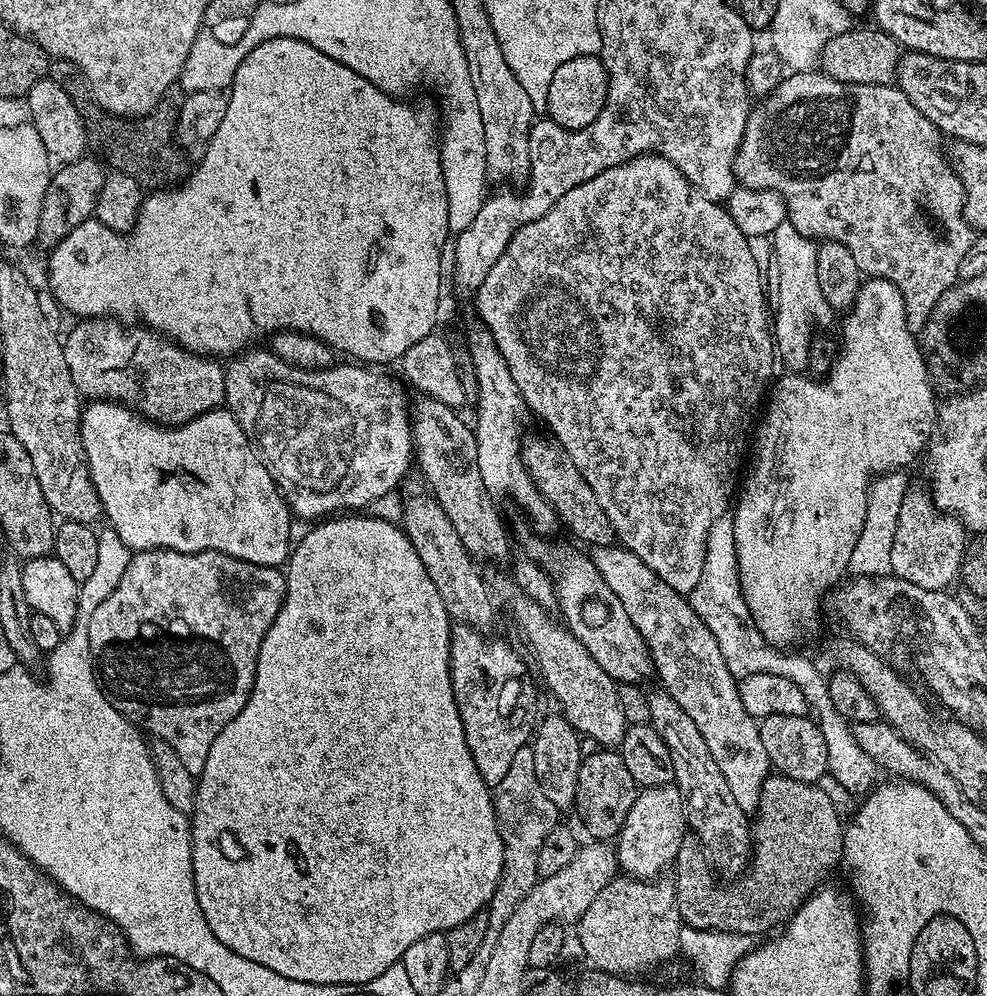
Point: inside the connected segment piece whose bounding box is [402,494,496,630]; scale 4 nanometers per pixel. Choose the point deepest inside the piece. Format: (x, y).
(464, 592)

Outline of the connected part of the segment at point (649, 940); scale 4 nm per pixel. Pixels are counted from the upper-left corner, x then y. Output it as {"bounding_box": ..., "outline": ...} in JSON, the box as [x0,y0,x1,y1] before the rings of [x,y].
{"bounding_box":[578,874,682,978],"outline":[[[620,874],[605,886],[594,902],[590,902],[590,910],[580,916],[578,927],[580,948],[595,971],[606,972],[610,976],[636,978],[639,972],[648,972],[679,953],[682,921],[676,901],[676,882],[672,878],[664,879],[633,880],[630,876]]]}

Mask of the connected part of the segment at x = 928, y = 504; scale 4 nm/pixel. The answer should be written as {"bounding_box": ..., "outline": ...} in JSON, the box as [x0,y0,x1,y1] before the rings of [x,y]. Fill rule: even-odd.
{"bounding_box":[890,490,966,591],"outline":[[[909,490],[894,530],[894,547],[890,550],[891,575],[914,582],[914,586],[922,586],[922,590],[945,591],[948,583],[961,575],[966,551],[964,536],[964,525],[955,516],[941,512],[927,491]]]}

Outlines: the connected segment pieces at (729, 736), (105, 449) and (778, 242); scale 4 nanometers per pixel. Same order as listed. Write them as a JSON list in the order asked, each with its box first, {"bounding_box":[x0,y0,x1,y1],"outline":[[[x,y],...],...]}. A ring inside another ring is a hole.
[{"bounding_box":[590,547,770,813],"outline":[[[593,547],[590,557],[594,566],[598,568],[598,574],[606,578],[606,586],[610,586],[614,594],[618,594],[626,614],[630,614],[630,622],[634,622],[634,626],[638,628],[638,634],[642,634],[648,653],[652,655],[655,675],[657,677],[660,675],[660,680],[664,683],[661,684],[663,691],[668,692],[670,698],[674,698],[674,702],[678,702],[678,706],[682,706],[682,710],[690,714],[694,726],[698,726],[710,749],[710,754],[714,756],[714,762],[718,762],[718,768],[722,770],[726,783],[738,801],[738,806],[742,806],[742,810],[746,813],[755,813],[760,806],[762,786],[770,774],[770,765],[766,758],[766,750],[762,746],[758,720],[743,706],[740,685],[736,677],[730,674],[730,670],[726,670],[726,658],[722,658],[722,650],[718,650],[714,634],[710,634],[706,622],[698,618],[685,593],[675,592],[670,586],[666,586],[666,582],[662,582],[662,578],[658,578],[658,574],[654,574],[654,570],[646,566],[646,562],[642,562],[642,558],[638,558],[627,548]]]},{"bounding_box":[80,400,294,568],"outline":[[[94,400],[81,411],[80,437],[103,519],[133,553],[151,548],[221,552],[271,568],[280,568],[287,561],[294,544],[293,513],[227,407],[212,408],[190,422],[169,426],[147,420],[115,400]]]},{"bounding_box":[770,222,833,374],"outline":[[[787,222],[778,226],[770,239],[772,258],[777,260],[779,267],[779,301],[774,308],[774,347],[779,363],[785,364],[789,373],[800,374],[808,367],[814,329],[827,329],[828,316],[831,317],[833,311],[826,302],[826,294],[822,294],[822,286],[818,286],[817,241],[803,236]]]}]

